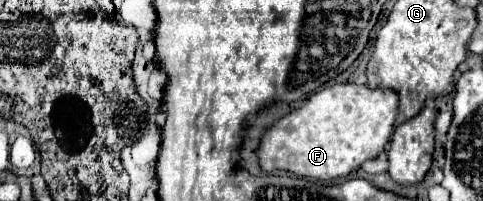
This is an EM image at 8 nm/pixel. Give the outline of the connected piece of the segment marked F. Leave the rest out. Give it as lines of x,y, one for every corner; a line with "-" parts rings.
339,83
311,95
299,109
277,119
261,137
259,167
265,173
287,171
295,177
333,181
347,177
367,159
375,159
391,139
399,97
395,91

